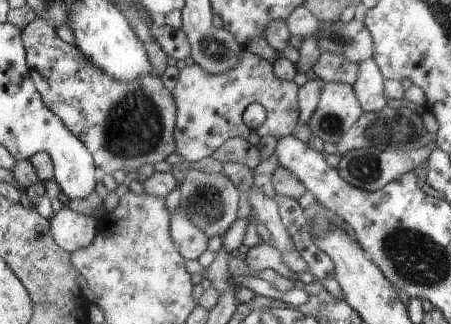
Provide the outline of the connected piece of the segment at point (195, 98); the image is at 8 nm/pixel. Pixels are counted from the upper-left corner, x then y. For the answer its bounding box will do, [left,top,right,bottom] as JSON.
[172,48,300,162]

